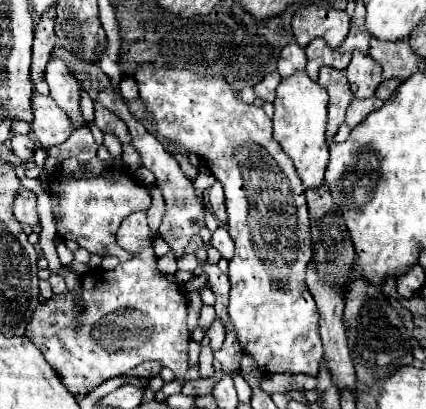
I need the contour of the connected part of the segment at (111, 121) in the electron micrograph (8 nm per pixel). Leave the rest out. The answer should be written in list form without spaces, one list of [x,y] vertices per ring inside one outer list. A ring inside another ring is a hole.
[[[94,102],[94,124],[102,130],[102,132],[114,132],[118,136],[120,142],[130,142],[130,134],[126,124],[110,110],[106,110],[104,106],[100,106],[100,102]]]

